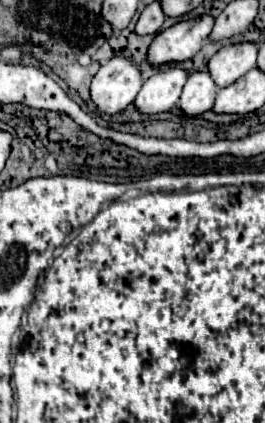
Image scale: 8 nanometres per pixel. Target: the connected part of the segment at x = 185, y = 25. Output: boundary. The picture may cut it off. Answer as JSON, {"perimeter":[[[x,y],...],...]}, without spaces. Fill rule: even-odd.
{"perimeter":[[[200,16],[166,28],[150,44],[146,56],[148,64],[162,66],[162,64],[184,62],[192,58],[202,48],[212,26],[214,26],[212,16]]]}

